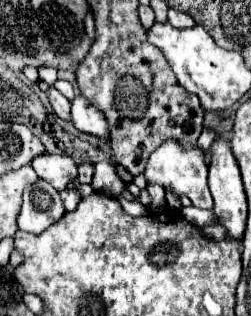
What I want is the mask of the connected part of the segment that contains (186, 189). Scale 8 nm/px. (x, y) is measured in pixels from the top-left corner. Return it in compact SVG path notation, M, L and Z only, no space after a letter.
M166 141L160 149L156 149L150 155L144 175L146 175L148 183L158 183L164 189L172 189L176 195L186 195L192 201L194 207L212 209L212 205L214 205L210 189L208 189L208 167L204 163L202 149L198 149L198 147L190 149L190 151L184 151L180 143Z

